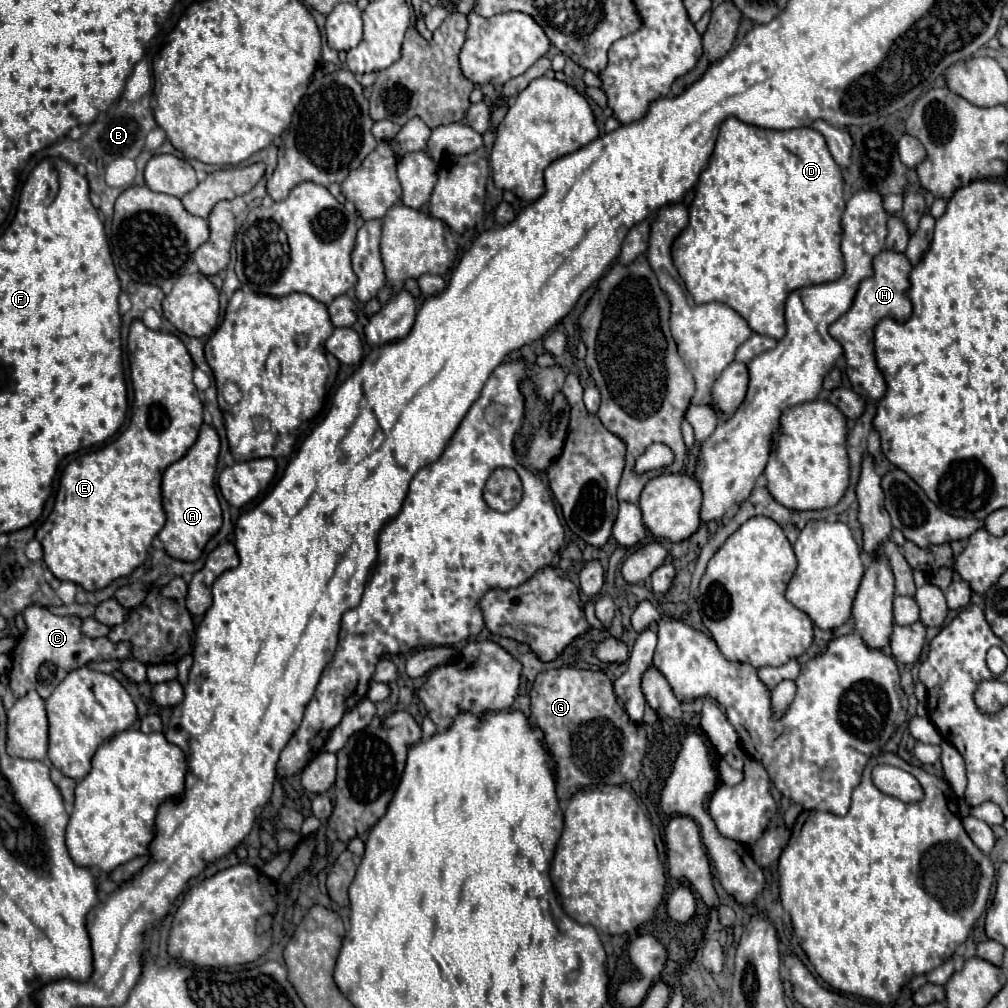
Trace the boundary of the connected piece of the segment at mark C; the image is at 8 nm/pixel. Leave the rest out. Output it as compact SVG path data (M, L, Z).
M32 604L22 612L26 620L26 634L18 640L12 652L12 670L8 674L14 696L20 698L28 690L36 690L42 698L52 694L52 688L74 668L92 660L124 660L130 656L130 642L110 642L108 638L88 638L82 634L82 620L78 616L56 616L48 608Z

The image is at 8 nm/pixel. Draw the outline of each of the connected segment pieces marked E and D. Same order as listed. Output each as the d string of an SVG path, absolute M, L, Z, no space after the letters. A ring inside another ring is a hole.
M134 320L128 336L128 354L130 378L134 386L130 426L114 442L66 466L60 478L54 510L36 531L36 539L44 548L44 562L50 572L58 580L76 582L84 590L102 590L112 580L128 576L146 560L154 536L166 522L160 494L162 474L170 464L184 458L196 442L202 426L202 402L196 386L192 384L194 362L178 336L154 332L140 320Z
M734 116L726 118L724 124L720 126L720 136L716 140L712 160L710 160L708 168L700 172L696 198L694 198L694 204L690 208L690 224L674 244L674 264L676 264L676 268L682 276L688 292L694 296L696 304L724 302L730 308L734 308L748 322L748 326L754 332L780 340L786 334L784 302L786 302L788 294L798 290L798 288L804 288L804 286L838 280L844 274L844 258L842 258L842 252L840 252L840 240L842 240L840 220L842 220L842 212L844 212L846 202L844 202L844 196L842 196L842 186L844 186L844 180L842 180L842 174L840 174L840 168L832 160L832 156L826 148L826 140L818 130L810 130L810 128L796 128L796 130L784 130L784 132L780 132L780 130L760 130L760 128L754 128L754 126L748 126L748 124L740 122Z

